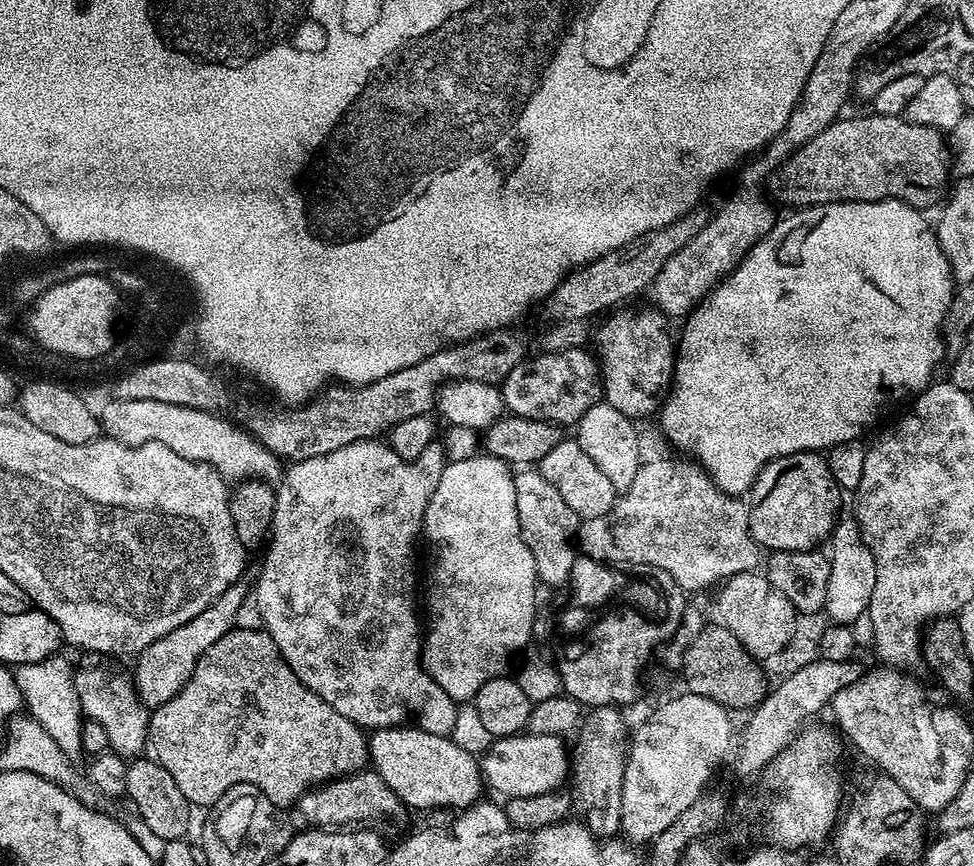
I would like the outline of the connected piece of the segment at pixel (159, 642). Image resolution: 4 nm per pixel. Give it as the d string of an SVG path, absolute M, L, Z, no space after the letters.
M244 582L231 584L227 590L220 595L202 614L190 618L182 626L170 630L170 634L162 634L150 646L143 648L135 657L136 672L134 679L136 689L140 695L141 702L150 710L159 710L170 703L184 688L186 682L192 677L192 670L201 654L208 650L218 638L232 631L235 622L235 614L242 606L244 600L249 599L250 588Z

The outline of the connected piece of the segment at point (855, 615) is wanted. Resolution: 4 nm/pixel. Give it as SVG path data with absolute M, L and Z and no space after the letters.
M841 519L832 529L830 545L832 544L832 557L827 557L828 585L823 611L833 625L848 626L865 615L870 602L870 594L874 594L874 578L876 567L874 566L874 554L868 548L868 543L860 534L860 525L855 519Z

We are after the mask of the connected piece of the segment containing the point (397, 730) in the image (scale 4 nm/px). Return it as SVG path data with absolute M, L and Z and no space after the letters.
M419 726L376 728L373 733L368 736L371 767L386 782L386 786L390 786L390 790L399 798L401 805L408 806L410 804L412 807L422 808L422 810L433 808L463 810L471 808L481 799L480 787L483 789L486 784L481 775L481 761L476 756L472 757L464 749L463 743L456 743L447 735Z

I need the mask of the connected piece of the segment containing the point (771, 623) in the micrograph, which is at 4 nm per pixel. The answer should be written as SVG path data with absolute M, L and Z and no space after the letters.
M759 571L739 572L723 581L721 588L724 589L720 592L720 608L724 613L721 614L719 623L737 634L752 632L752 636L745 635L742 640L745 650L751 656L757 661L765 662L786 648L784 635L787 637L793 627L793 613L788 599L769 584L767 575Z

